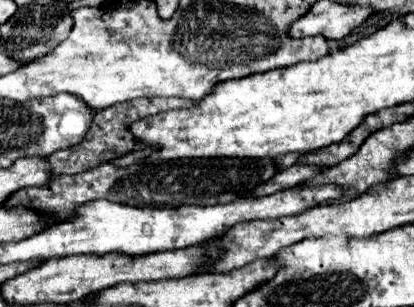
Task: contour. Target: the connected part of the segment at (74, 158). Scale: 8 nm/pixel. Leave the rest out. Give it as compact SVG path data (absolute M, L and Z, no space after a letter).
M141 98L141 100L133 100L133 102L125 102L125 104L115 104L111 108L105 108L101 112L95 112L95 118L91 122L91 128L87 132L87 138L79 144L75 144L73 148L65 148L61 152L55 152L53 156L47 156L47 164L51 168L53 174L77 174L77 172L85 172L91 170L103 162L109 162L113 158L123 156L125 152L135 148L135 140L129 134L127 126L139 118L151 116L151 114L159 114L165 110L173 110L173 108L189 108L193 106L191 100L181 100L181 98Z

